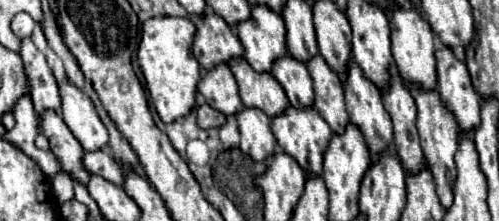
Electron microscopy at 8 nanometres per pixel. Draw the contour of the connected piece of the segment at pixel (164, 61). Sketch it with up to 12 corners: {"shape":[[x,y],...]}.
{"shape":[[189,18],[143,24],[137,60],[165,124],[195,106]]}

